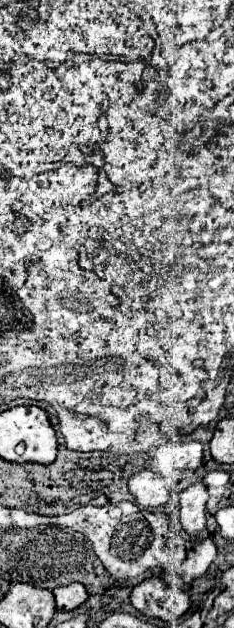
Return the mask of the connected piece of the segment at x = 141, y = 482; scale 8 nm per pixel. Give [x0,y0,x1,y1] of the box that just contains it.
[128,469,170,509]

